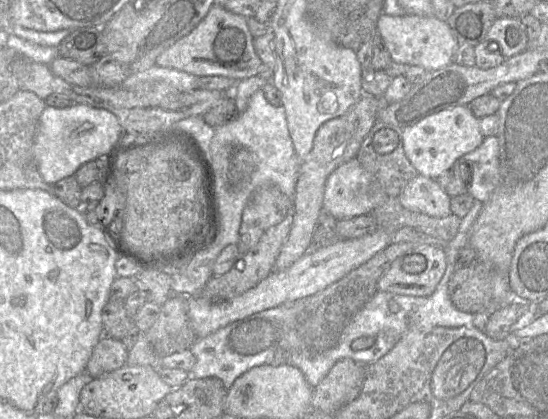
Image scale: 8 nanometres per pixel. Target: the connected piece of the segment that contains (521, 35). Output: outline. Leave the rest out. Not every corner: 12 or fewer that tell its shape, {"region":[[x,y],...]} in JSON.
{"region":[[498,17],[485,41],[506,59],[530,47],[520,18]]}

